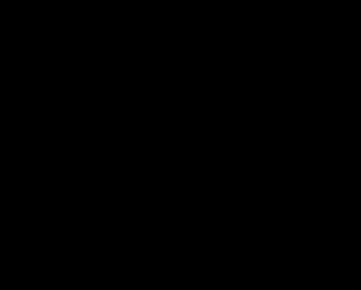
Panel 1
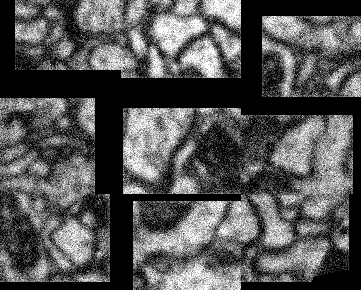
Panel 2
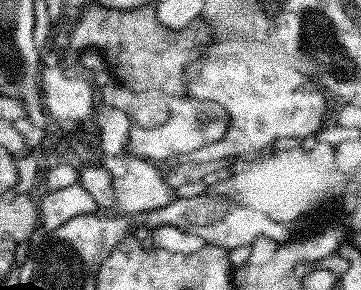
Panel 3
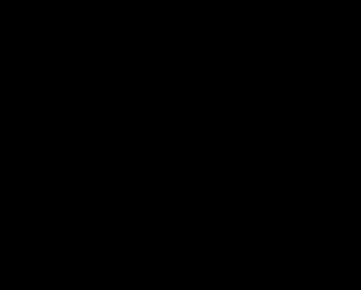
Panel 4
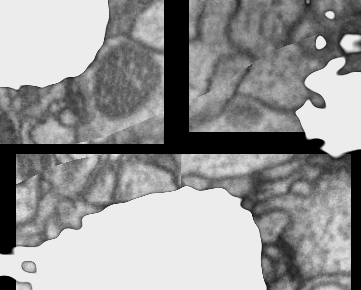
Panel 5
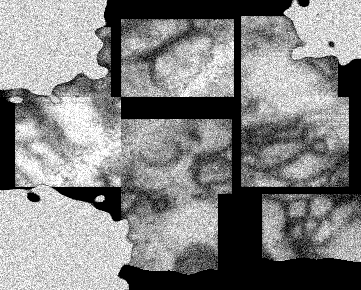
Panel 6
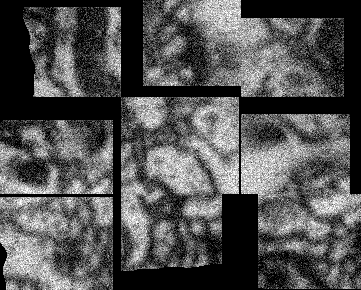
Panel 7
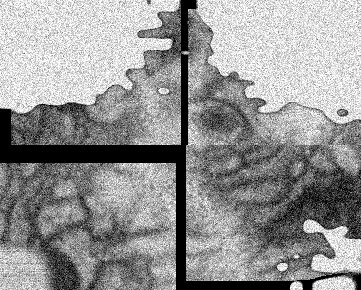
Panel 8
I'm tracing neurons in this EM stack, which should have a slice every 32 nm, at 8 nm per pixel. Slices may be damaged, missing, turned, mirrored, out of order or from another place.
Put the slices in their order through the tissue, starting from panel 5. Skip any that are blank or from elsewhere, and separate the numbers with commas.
5, 2, 7, 8, 3, 6

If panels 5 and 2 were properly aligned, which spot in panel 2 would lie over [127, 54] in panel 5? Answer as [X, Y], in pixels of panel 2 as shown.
[268, 179]

